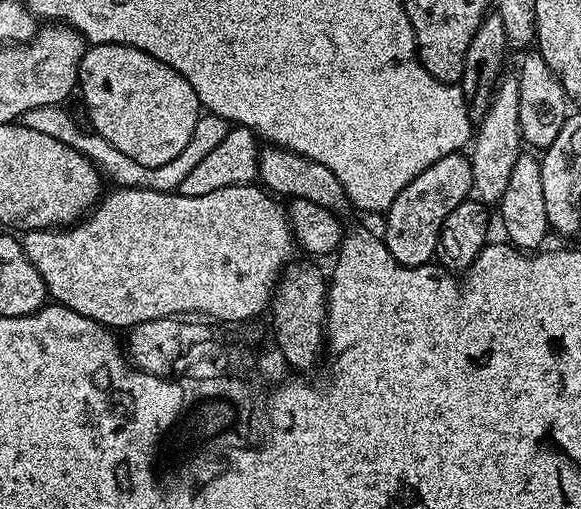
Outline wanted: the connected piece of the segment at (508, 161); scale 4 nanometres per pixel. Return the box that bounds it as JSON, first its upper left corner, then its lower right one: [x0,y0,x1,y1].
[470,75,522,204]

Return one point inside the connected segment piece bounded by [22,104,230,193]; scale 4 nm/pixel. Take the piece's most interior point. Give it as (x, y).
(209, 132)

